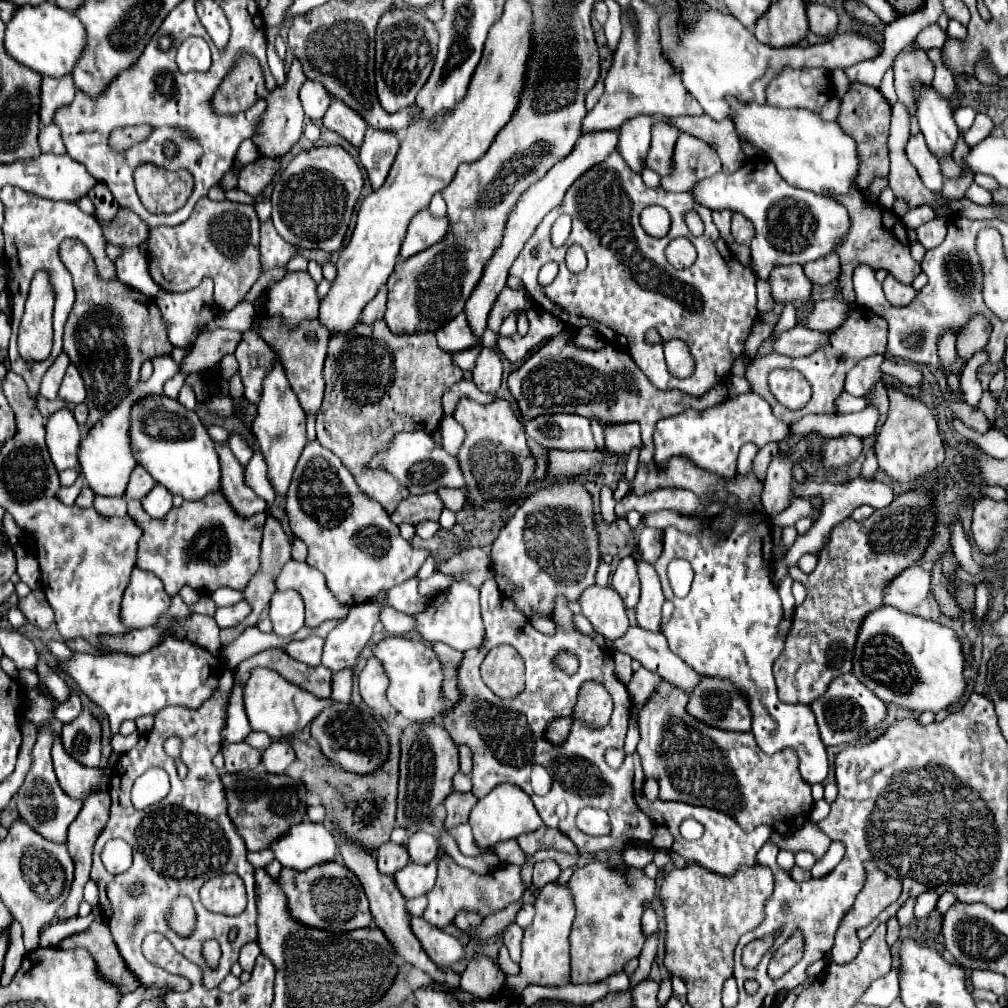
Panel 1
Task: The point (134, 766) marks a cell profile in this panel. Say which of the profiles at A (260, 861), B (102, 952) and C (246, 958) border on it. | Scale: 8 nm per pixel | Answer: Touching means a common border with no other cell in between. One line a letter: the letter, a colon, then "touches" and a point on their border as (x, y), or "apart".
A: touches (249, 861)
B: touches (118, 950)
C: touches (243, 946)

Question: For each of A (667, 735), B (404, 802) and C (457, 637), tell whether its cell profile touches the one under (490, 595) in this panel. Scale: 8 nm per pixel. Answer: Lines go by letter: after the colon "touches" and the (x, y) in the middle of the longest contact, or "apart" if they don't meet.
A: touches (721, 811)
B: touches (449, 734)
C: touches (482, 622)

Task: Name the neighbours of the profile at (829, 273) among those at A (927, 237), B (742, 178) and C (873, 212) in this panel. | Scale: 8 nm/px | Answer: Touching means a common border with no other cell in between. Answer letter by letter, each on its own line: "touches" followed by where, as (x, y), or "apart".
A: apart
B: touches (818, 257)
C: touches (839, 265)

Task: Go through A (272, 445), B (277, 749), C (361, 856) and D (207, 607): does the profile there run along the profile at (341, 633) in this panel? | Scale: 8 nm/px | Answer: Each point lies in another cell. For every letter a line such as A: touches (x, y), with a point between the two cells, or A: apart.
A: apart
B: apart
C: apart
D: apart

